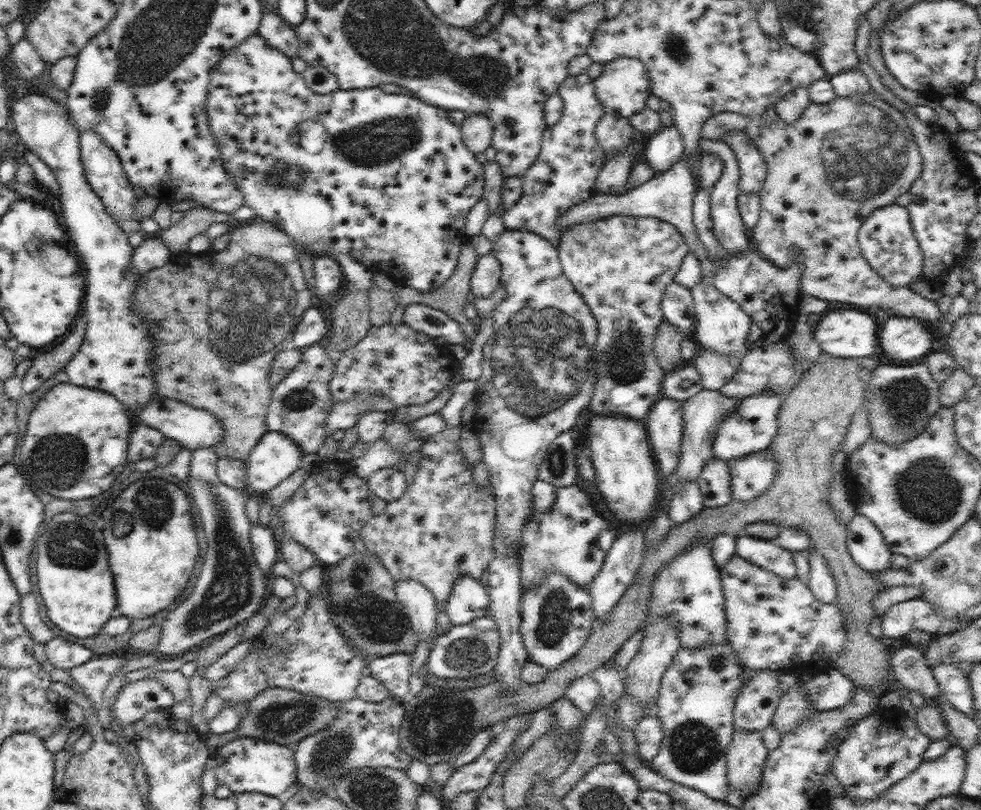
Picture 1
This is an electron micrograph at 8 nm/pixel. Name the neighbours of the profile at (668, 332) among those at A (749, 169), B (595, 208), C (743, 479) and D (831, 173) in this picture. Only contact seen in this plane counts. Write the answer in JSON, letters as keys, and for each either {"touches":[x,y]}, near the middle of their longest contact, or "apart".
{"A":"apart","B":"apart","C":"apart","D":"apart"}

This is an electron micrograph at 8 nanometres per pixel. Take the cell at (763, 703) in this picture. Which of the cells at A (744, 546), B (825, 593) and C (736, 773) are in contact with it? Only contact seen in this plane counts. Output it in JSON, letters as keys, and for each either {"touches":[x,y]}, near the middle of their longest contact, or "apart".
{"A":"apart","B":"apart","C":{"touches":[747,730]}}

